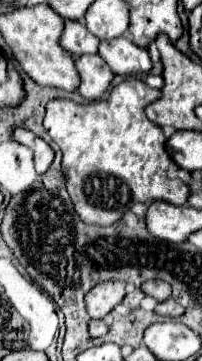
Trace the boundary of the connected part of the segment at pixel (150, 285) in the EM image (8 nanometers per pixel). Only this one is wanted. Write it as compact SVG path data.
M148 280L148 282L144 282L142 286L140 286L148 296L152 296L152 298L156 298L158 302L162 302L162 300L166 300L168 296L170 296L170 286L166 284L166 282L162 282L162 280Z

